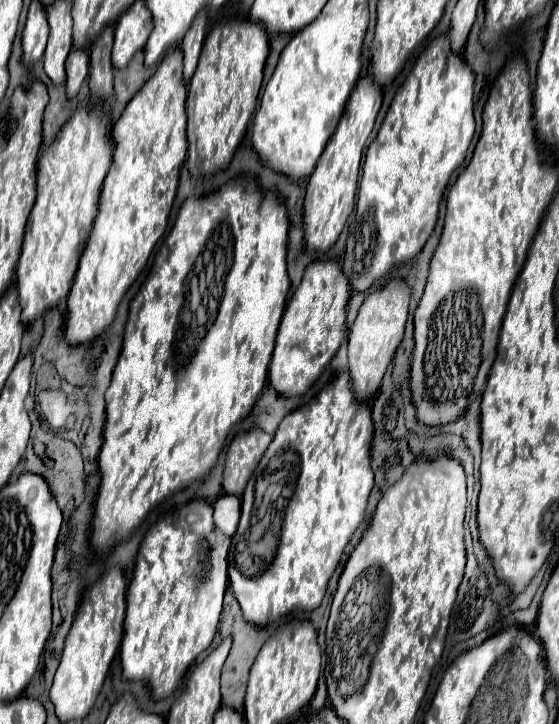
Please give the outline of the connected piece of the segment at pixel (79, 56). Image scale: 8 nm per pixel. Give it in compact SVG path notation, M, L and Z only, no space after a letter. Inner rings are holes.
M73 47L69 57L67 57L65 69L67 69L67 97L73 99L79 91L83 79L87 77L87 71L89 71L89 53L87 53L87 49Z

